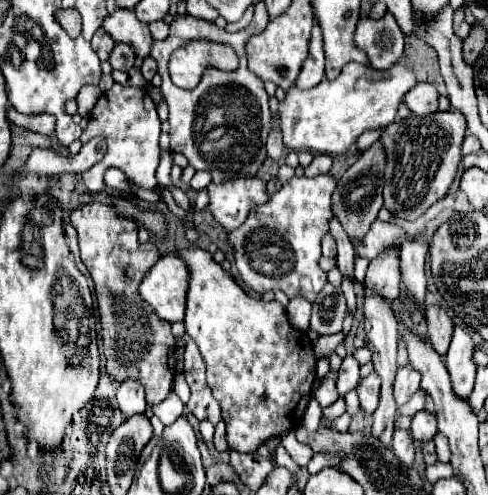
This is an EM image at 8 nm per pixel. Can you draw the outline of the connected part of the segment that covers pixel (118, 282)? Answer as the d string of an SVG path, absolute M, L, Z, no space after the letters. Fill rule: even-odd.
M87 203L69 215L79 235L81 261L89 269L95 283L95 295L101 315L101 341L105 347L105 369L117 379L137 379L147 393L147 403L155 405L169 393L175 375L175 345L171 325L155 315L151 307L141 303L137 287L159 257L153 241L139 245L137 227L131 219L119 219L107 203Z

